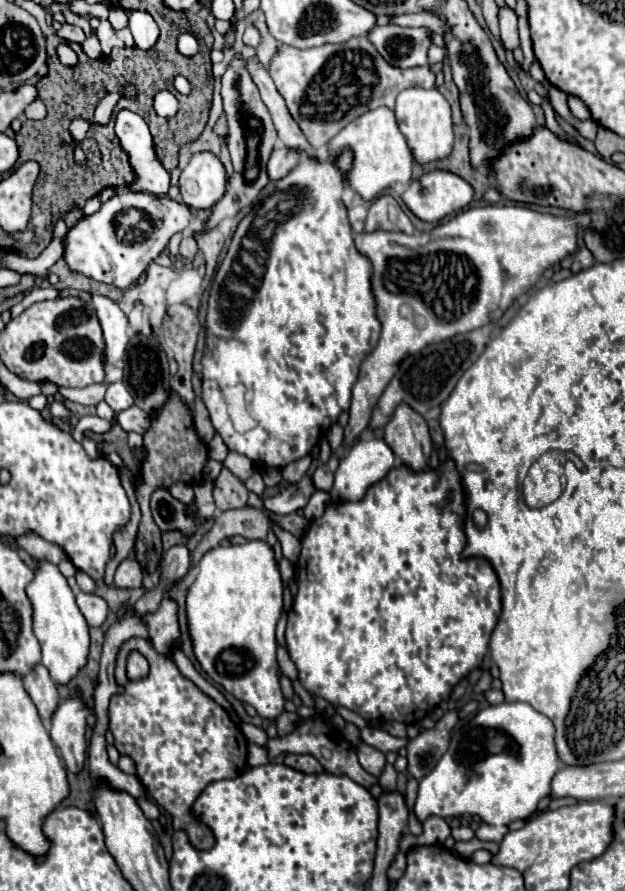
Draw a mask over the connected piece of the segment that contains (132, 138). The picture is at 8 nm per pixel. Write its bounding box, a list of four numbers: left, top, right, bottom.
[116,109,170,195]

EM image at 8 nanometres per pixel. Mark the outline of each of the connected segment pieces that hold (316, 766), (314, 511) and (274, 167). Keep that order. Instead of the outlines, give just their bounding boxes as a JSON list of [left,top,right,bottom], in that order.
[[284,755,324,773],[304,489,330,519],[266,147,300,181]]

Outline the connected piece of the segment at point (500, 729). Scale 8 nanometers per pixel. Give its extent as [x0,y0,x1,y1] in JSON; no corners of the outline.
[414,703,562,825]

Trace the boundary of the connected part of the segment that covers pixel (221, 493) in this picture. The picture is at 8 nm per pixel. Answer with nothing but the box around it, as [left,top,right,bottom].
[214,469,248,511]

